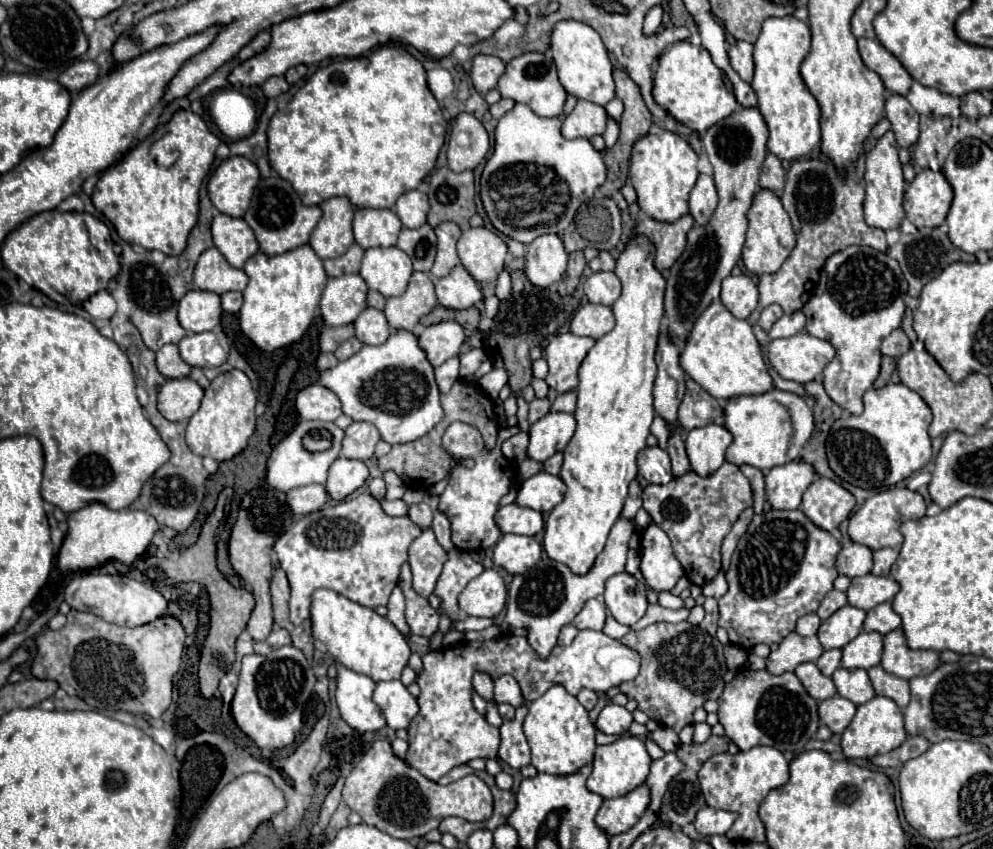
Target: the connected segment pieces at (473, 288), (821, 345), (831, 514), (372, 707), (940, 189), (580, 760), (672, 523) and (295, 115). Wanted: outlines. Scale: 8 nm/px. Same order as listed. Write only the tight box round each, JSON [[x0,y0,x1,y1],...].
[[436,264,482,310],[768,332,834,384],[800,478,856,530],[336,664,386,732],[904,168,952,228],[522,686,596,774],[642,462,752,584],[268,46,446,208]]

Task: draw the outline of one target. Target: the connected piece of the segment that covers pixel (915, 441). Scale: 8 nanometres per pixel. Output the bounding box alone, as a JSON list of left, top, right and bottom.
[826,384,932,488]

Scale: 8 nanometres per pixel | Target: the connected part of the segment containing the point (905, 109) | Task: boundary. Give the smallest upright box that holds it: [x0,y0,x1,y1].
[886,94,918,148]

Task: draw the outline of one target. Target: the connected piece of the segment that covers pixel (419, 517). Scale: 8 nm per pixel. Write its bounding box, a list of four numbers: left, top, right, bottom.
[410,502,432,530]

